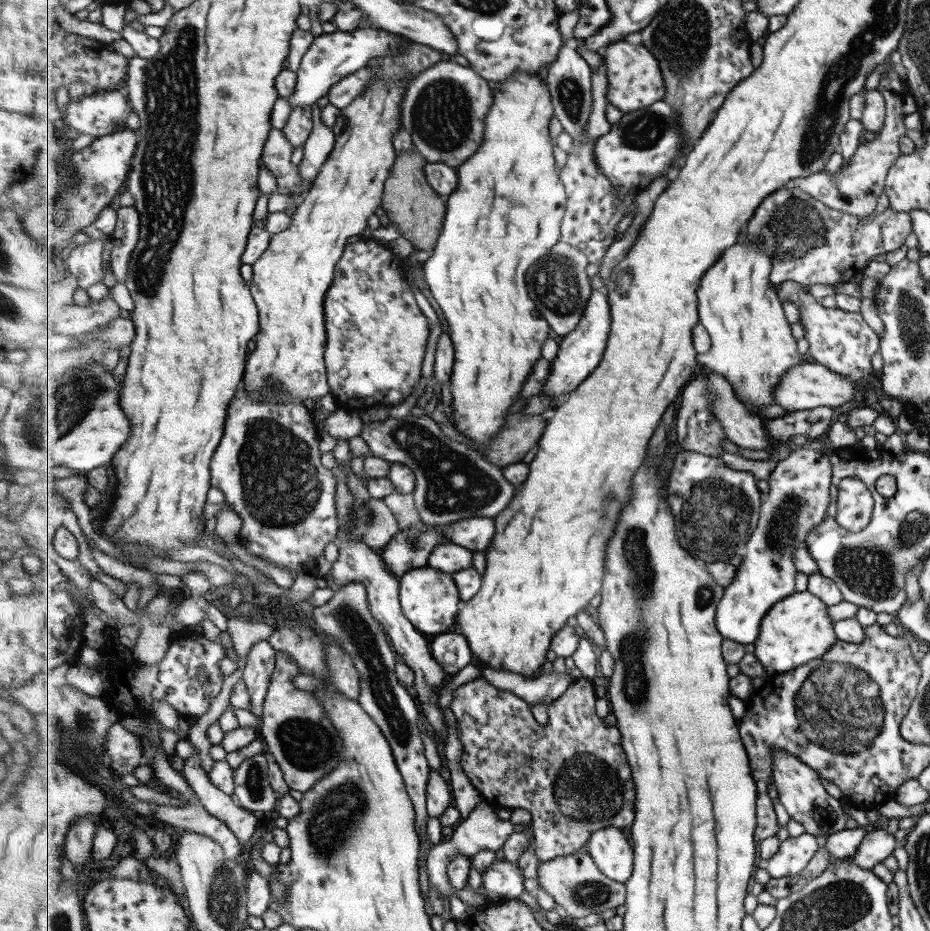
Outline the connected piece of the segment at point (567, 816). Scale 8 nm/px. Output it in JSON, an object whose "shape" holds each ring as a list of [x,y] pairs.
{"shape":[[[484,675],[470,681],[453,691],[453,698],[450,703],[458,724],[460,725],[462,740],[465,744],[465,753],[462,756],[462,766],[466,770],[467,775],[472,779],[472,782],[482,791],[486,801],[496,808],[501,806],[509,807],[510,809],[524,808],[533,815],[533,830],[535,834],[536,850],[535,854],[542,862],[548,862],[561,856],[568,856],[582,850],[586,844],[589,844],[594,833],[604,828],[617,826],[618,828],[626,828],[630,830],[637,819],[637,782],[635,781],[633,770],[630,765],[630,760],[626,754],[625,746],[623,745],[623,732],[619,729],[619,725],[609,727],[597,711],[599,698],[596,694],[596,684],[592,678],[582,676],[558,699],[549,705],[550,722],[543,725],[533,712],[533,706],[521,696],[509,689],[498,688],[494,683],[491,683]]]}

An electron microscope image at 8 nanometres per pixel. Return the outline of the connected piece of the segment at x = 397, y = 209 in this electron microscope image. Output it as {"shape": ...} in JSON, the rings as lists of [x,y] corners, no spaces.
{"shape":[[[418,150],[398,155],[393,176],[386,185],[384,209],[392,222],[398,225],[403,236],[414,246],[417,245],[422,250],[422,255],[432,257],[445,230],[445,220],[449,213],[448,199],[430,184],[425,171],[428,160]]]}

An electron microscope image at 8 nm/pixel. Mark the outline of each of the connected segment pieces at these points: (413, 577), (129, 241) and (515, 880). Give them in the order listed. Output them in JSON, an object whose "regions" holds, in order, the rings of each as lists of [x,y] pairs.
{"regions":[[[[430,566],[412,569],[401,579],[401,599],[406,617],[427,636],[435,637],[457,630],[464,600],[453,573]]],[[[122,206],[118,212],[118,224],[115,233],[110,238],[113,243],[111,260],[113,270],[120,282],[129,279],[130,263],[136,247],[141,241],[141,212],[133,206]]],[[[502,856],[483,872],[483,886],[487,896],[500,902],[517,899],[526,892],[526,876],[519,863],[513,863]]]]}

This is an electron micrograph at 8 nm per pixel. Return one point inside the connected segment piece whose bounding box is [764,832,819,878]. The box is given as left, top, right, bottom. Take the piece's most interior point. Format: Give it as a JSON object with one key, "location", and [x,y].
{"location":[794,854]}

